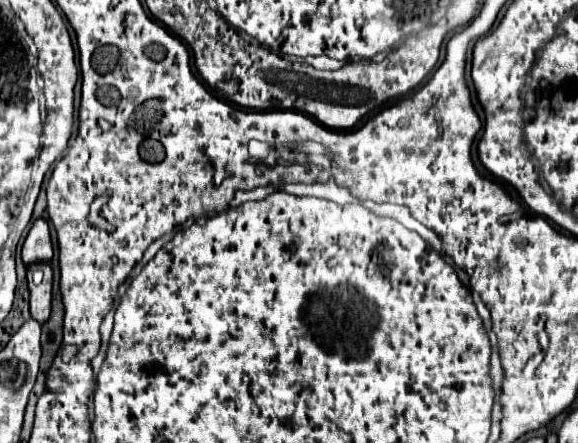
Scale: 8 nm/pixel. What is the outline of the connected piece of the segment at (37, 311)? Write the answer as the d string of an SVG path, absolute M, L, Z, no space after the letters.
M40 263L40 269L44 271L44 281L40 285L34 285L32 281L28 281L28 289L30 289L30 315L36 321L46 323L48 317L50 317L52 269L50 269L50 263Z

